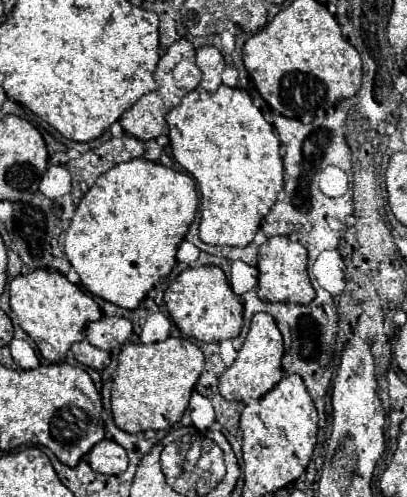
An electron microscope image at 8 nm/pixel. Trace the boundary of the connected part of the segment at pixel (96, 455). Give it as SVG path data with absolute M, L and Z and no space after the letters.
M103 439L89 451L89 465L103 475L119 475L127 469L127 451L117 441Z

